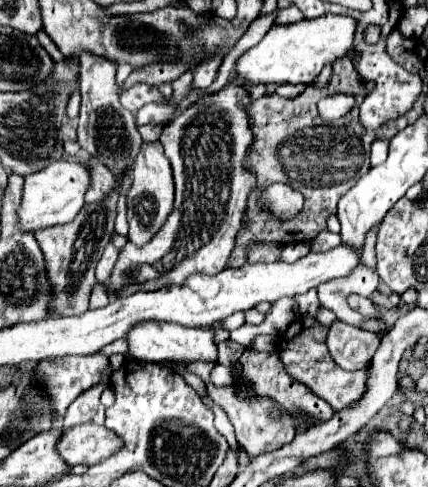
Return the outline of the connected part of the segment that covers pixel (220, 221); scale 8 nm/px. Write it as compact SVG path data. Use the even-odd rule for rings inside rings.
M227 81L227 85L221 91L201 95L189 109L185 109L171 123L165 125L159 141L173 167L173 179L175 179L173 211L163 223L163 229L159 229L159 233L147 245L139 247L127 241L125 247L119 251L119 259L113 267L111 279L103 283L111 297L129 297L137 291L155 291L167 285L181 285L191 273L215 275L227 267L227 261L231 259L235 247L235 237L243 229L247 213L247 197L257 187L255 173L251 173L251 169L245 167L247 153L253 141L247 117L249 107L251 107L249 85L231 85L231 81ZM143 265L153 267L157 271L157 277L145 279L141 275Z

